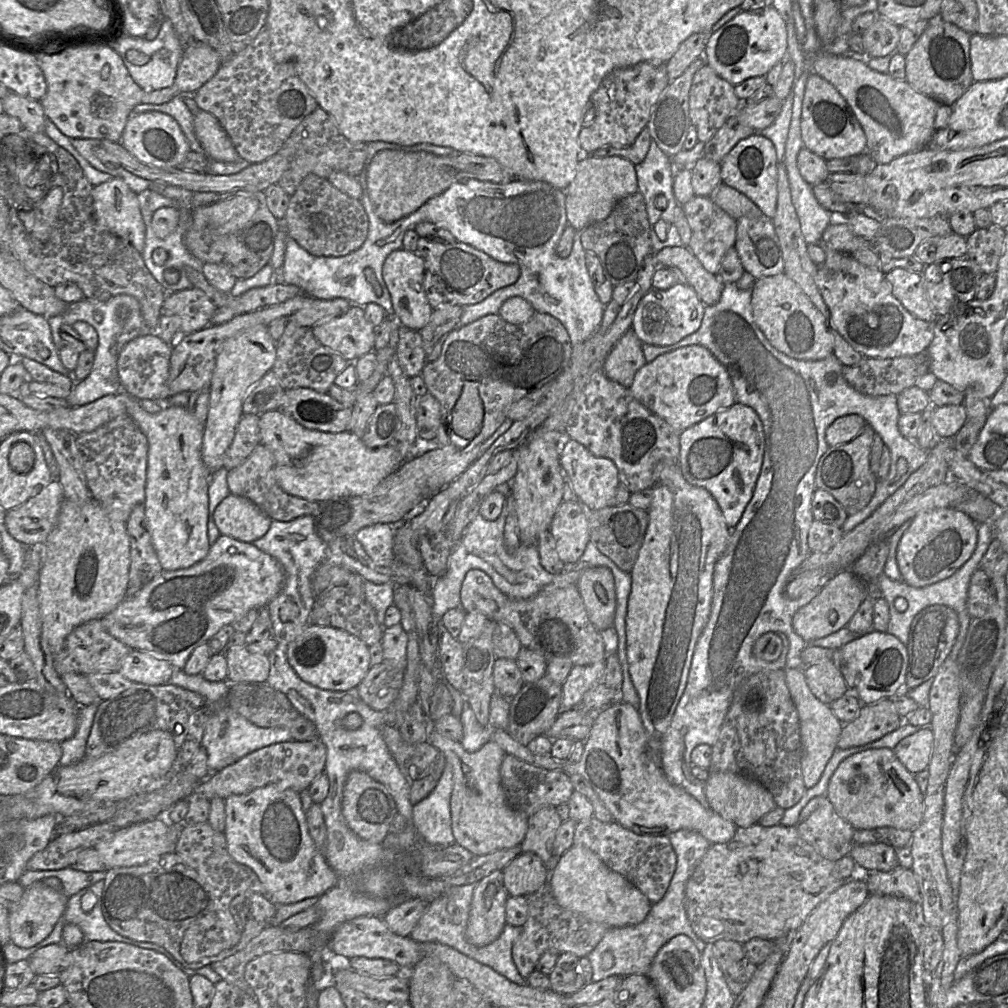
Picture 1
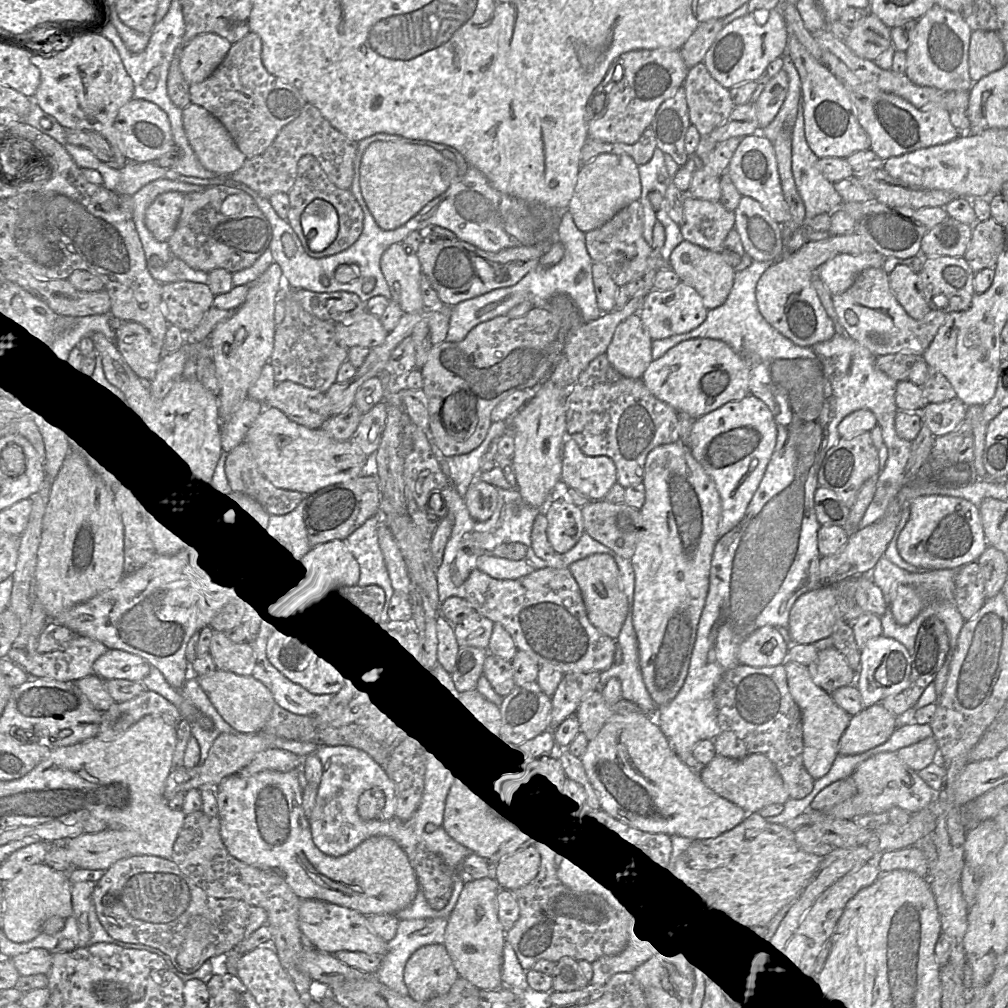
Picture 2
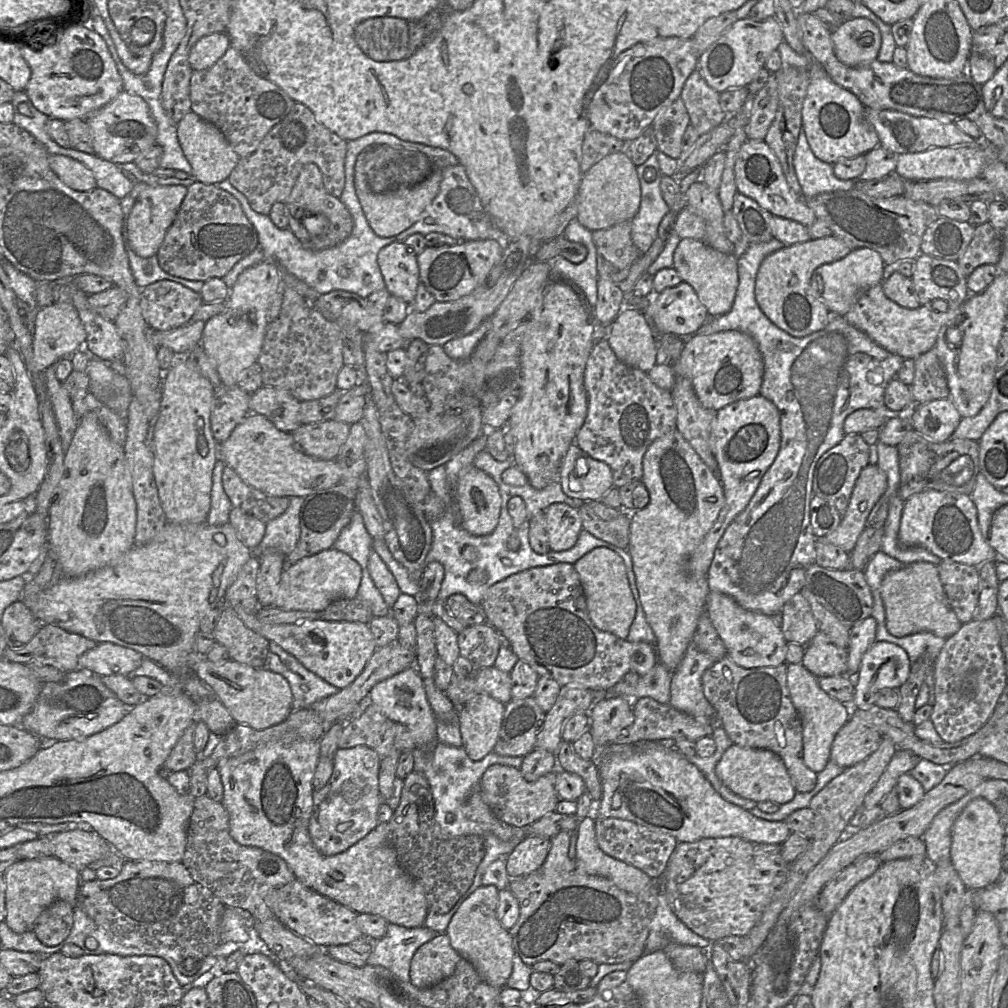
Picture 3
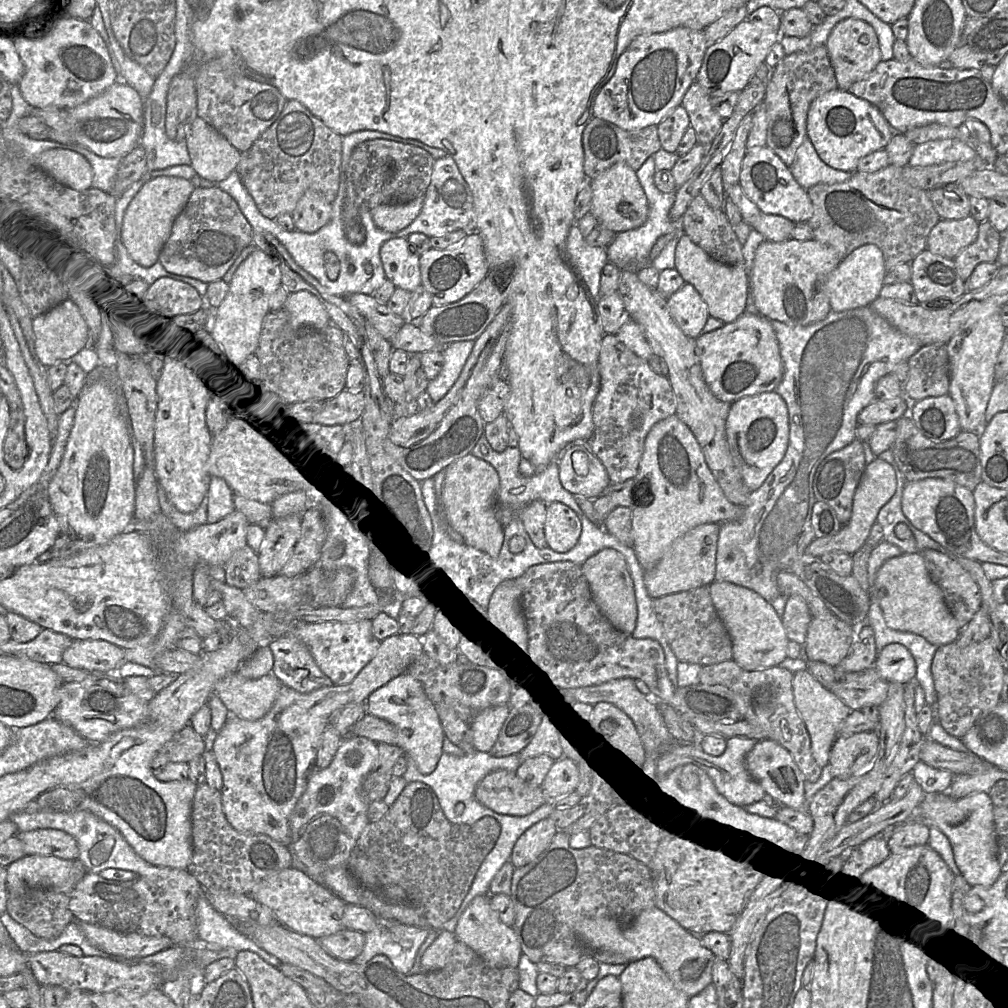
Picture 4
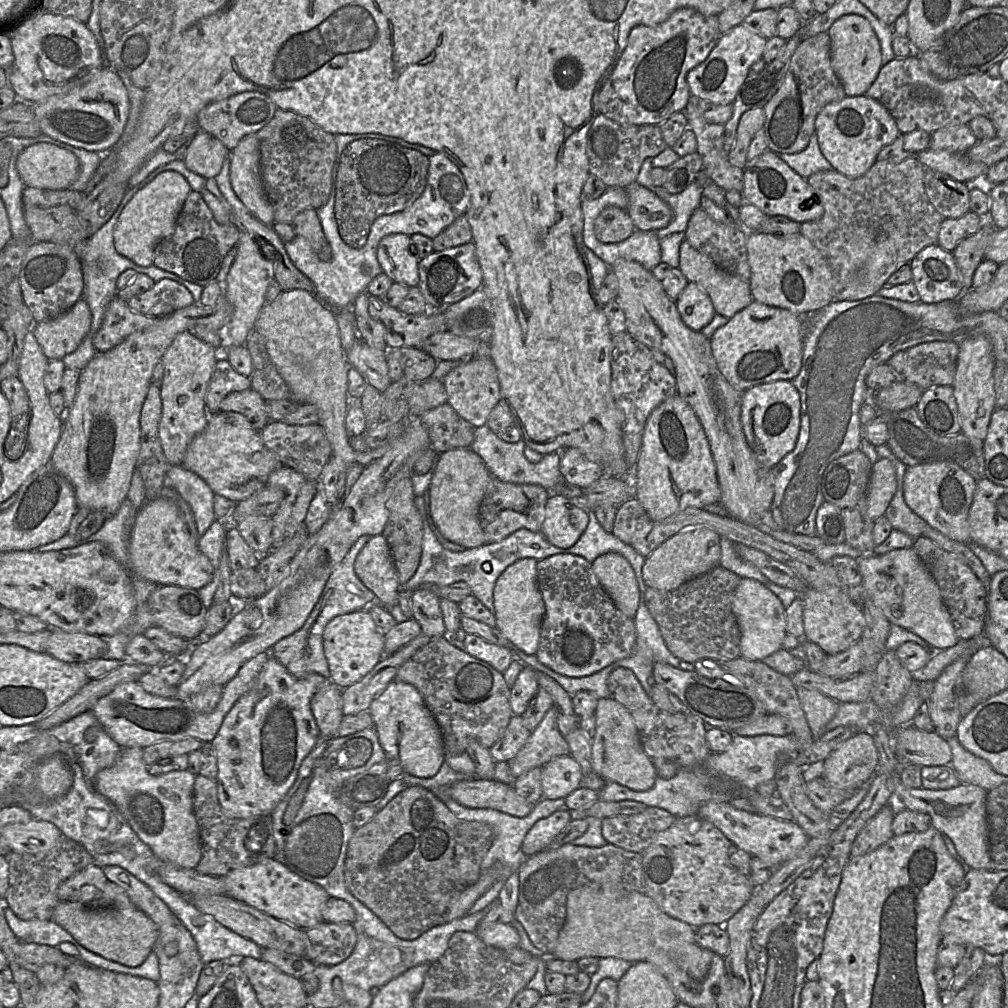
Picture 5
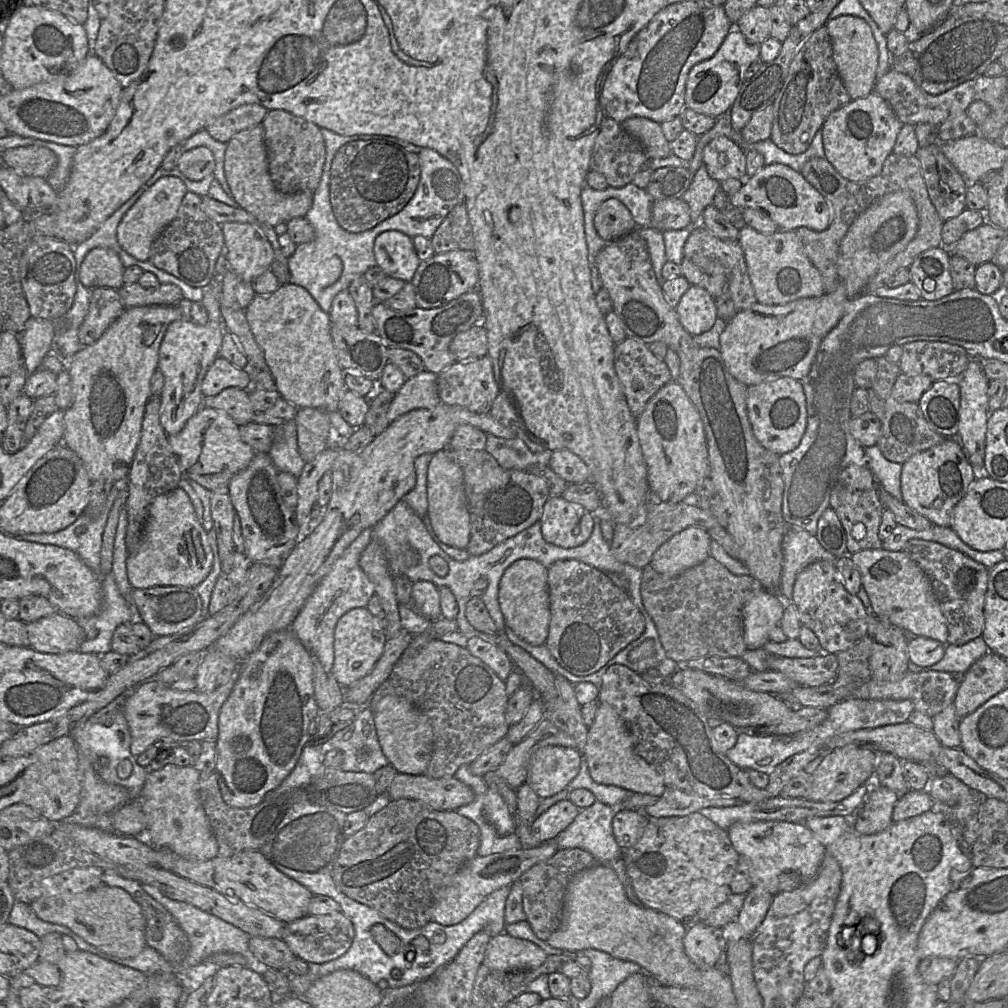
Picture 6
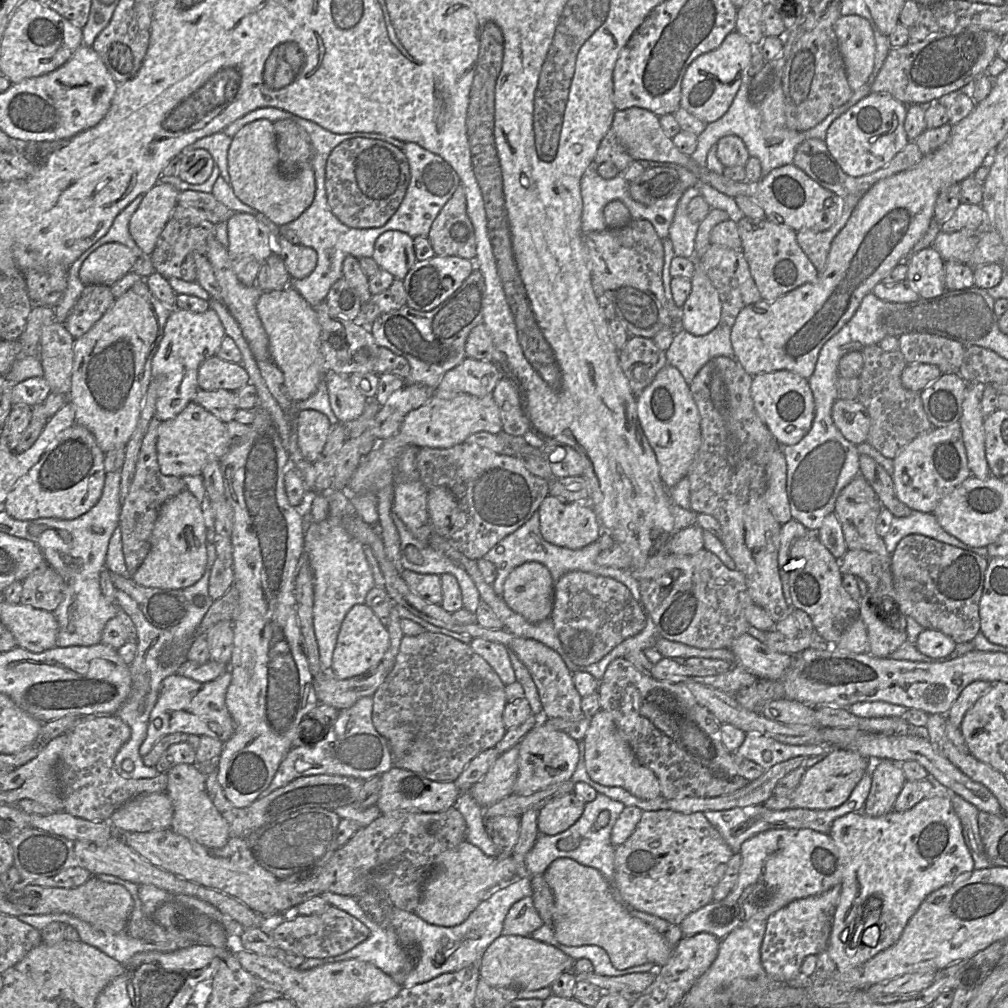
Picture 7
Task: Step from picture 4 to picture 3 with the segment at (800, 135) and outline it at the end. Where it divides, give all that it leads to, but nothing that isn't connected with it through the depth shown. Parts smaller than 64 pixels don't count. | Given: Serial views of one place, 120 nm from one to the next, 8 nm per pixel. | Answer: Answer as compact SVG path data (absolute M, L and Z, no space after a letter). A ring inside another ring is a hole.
M781 66L781 68L772 75L775 76L777 81L779 102L775 119L769 127L764 141L778 158L791 190L798 196L803 197L802 189L794 169L794 153L798 143L799 133L802 128L803 102L810 83L809 68Z

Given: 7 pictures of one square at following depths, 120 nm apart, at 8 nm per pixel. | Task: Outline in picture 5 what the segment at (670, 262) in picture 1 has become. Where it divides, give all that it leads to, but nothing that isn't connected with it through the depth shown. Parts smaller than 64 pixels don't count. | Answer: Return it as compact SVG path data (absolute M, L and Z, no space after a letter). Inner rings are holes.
M684 240L679 248L679 266L683 276L696 283L711 299L716 314L730 319L737 312L747 307L752 302L749 281L744 281L738 276L719 268L709 257L700 253Z

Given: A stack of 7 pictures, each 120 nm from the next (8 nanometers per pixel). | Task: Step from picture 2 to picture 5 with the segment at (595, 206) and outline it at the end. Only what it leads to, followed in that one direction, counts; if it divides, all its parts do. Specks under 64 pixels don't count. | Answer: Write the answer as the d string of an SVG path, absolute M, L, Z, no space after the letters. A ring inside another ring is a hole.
M636 181L625 190L628 196L626 211L636 229L657 231L670 223L672 211L656 194Z

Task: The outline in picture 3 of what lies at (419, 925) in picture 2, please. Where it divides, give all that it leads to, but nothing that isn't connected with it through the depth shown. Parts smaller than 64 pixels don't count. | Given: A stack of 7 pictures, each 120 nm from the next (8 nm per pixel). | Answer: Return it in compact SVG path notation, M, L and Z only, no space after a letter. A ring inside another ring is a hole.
M388 923L386 934L372 941L367 964L383 966L402 981L410 981L410 964L416 950L438 933L426 926L407 928Z

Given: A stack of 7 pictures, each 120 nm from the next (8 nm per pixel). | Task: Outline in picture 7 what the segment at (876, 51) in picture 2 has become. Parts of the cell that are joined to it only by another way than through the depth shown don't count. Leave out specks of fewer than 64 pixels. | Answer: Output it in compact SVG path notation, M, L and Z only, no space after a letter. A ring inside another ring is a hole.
M858 15L842 16L835 24L848 84L852 91L866 83L874 68L876 44L869 21Z

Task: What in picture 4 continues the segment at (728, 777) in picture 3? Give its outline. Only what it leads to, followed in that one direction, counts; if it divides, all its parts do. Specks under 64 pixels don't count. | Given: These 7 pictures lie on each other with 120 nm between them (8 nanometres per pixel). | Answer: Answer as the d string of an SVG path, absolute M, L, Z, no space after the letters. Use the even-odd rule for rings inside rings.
M770 739L757 741L746 755L745 765L750 775L761 784L765 793L771 795L780 804L796 810L807 810L804 775L790 752L778 742Z

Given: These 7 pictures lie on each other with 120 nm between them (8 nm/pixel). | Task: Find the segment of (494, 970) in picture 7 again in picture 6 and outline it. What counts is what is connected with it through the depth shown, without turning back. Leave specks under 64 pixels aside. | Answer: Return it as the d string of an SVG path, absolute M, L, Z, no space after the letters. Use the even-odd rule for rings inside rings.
M503 932L488 943L482 964L498 971L529 970L541 966L547 957L536 944Z

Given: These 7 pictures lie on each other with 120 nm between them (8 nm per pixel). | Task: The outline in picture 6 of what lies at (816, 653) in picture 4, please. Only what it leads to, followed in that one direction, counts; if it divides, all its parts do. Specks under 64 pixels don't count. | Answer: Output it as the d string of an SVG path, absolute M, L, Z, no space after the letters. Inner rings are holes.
M820 560L808 565L797 576L792 593L802 625L811 629L819 640L821 651L838 653L855 645L867 633L867 612L861 600L844 587L834 561Z

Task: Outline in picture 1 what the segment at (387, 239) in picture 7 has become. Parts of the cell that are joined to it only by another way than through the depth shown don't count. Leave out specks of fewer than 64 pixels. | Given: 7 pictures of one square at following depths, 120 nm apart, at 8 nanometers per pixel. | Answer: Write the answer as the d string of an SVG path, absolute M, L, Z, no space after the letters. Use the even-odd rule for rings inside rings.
M398 249L391 252L385 259L382 269L382 277L389 290L393 313L401 326L414 331L420 331L425 327L433 311L430 306L423 287L425 274L425 261L416 252Z

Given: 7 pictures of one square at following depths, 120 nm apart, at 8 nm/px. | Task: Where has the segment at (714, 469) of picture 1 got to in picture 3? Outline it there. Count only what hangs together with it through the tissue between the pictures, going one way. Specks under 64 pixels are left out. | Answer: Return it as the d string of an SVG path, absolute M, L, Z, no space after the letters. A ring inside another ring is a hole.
M756 395L729 404L718 411L711 426L711 446L718 465L725 503L703 541L689 556L687 571L694 577L707 577L716 547L727 527L746 508L780 448L780 413L767 398Z

